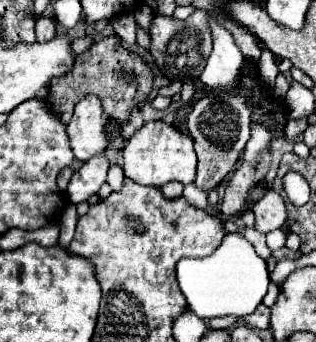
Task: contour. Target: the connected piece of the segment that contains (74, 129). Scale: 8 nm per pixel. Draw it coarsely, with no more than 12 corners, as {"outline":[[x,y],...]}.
{"outline":[[84,97],[68,123],[74,157],[86,163],[108,145],[106,115]]}

